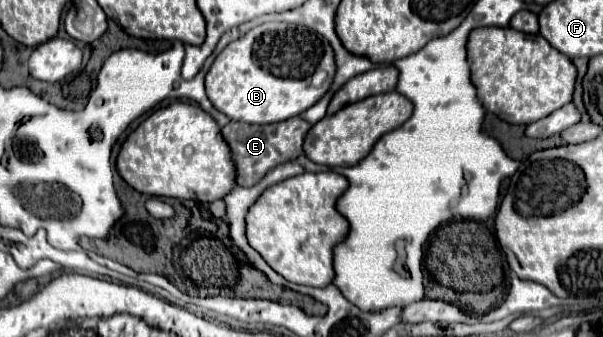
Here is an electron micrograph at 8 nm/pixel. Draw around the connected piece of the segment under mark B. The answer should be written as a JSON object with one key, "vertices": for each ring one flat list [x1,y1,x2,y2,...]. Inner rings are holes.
{"vertices":[[270,21,270,23,262,23,250,29,244,37,232,41,216,57,212,69,206,75,206,93,208,93,208,99,214,103,214,107,222,111,224,115,228,115,232,121,254,123,254,125,280,123,280,121,298,117,300,113,310,109,314,103,318,103,324,97,324,93,330,89,334,73,336,73,334,49,324,35,298,23],[316,71,324,71,328,75,320,87,312,85,312,77]]}

